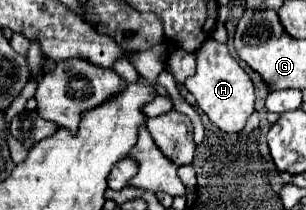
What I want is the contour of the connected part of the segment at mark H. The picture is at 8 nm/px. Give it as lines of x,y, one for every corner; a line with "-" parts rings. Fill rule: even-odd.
208,38
202,48
196,52
198,68
196,74
190,76
184,86
196,98
198,108
222,130
222,132
240,132
254,112
254,84
250,76
240,68
240,64
230,56
226,44

